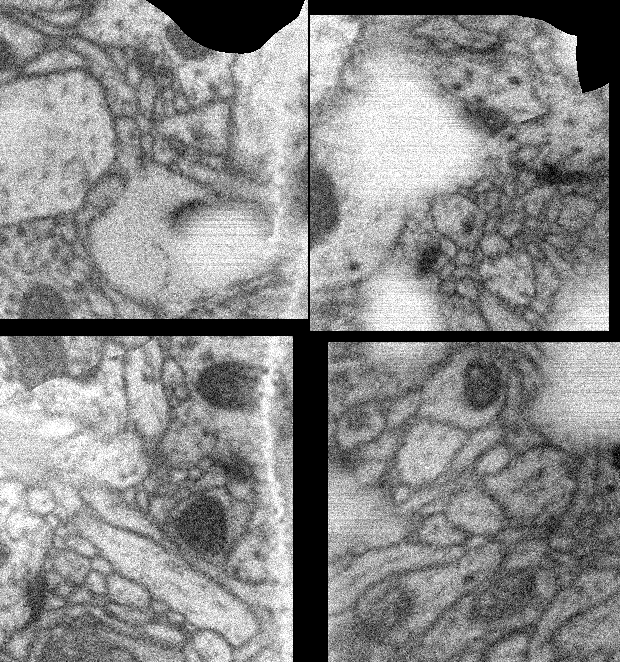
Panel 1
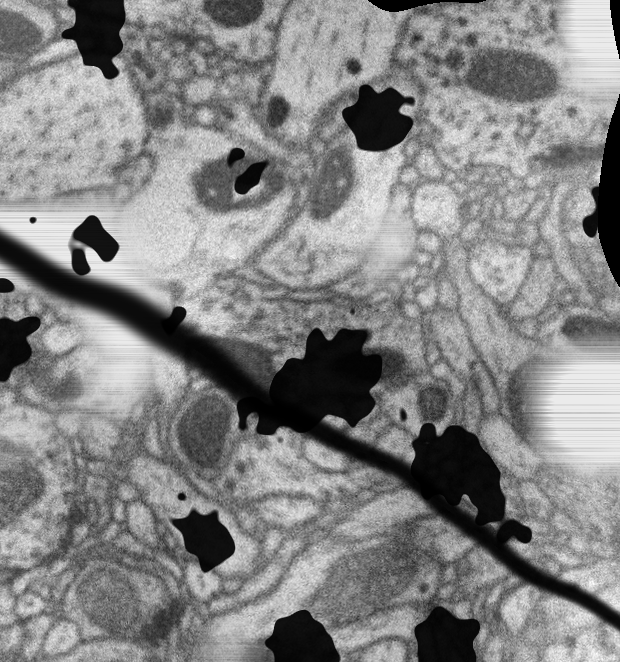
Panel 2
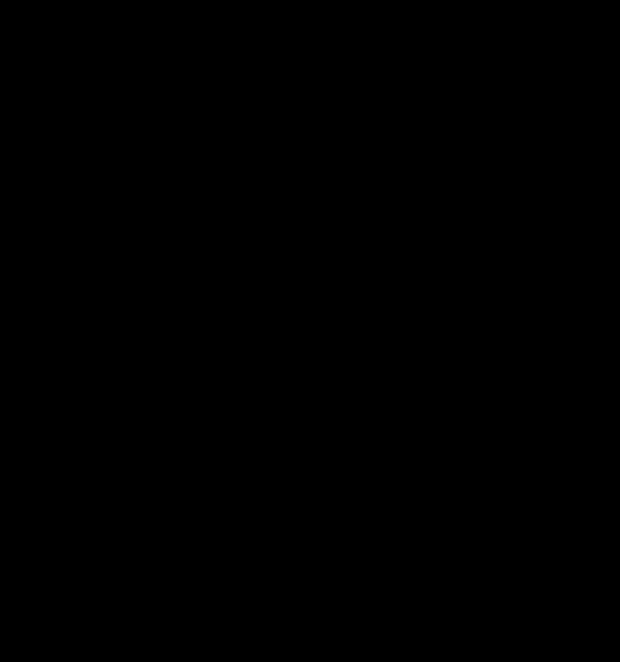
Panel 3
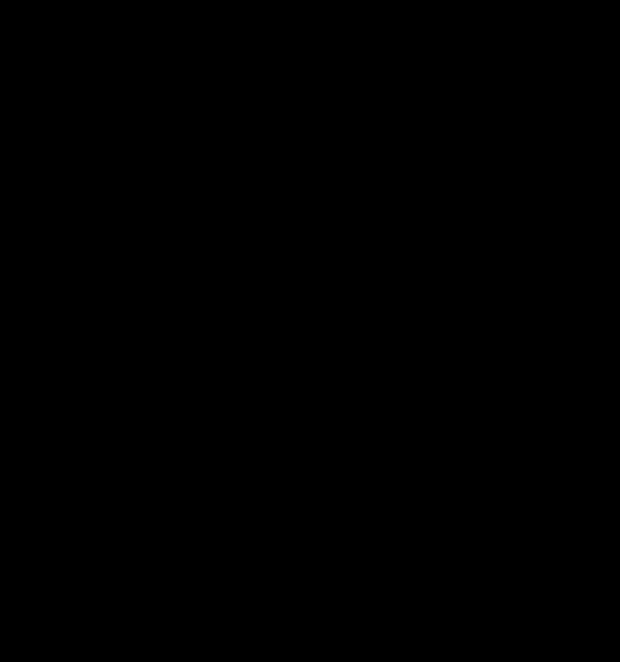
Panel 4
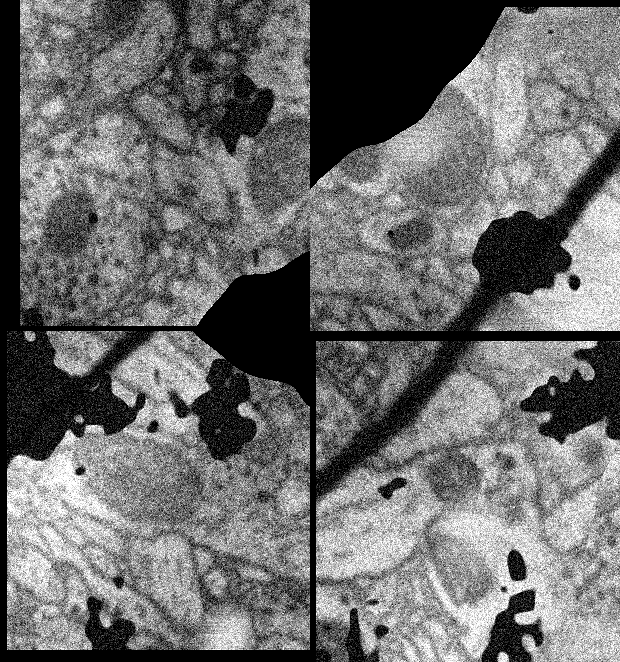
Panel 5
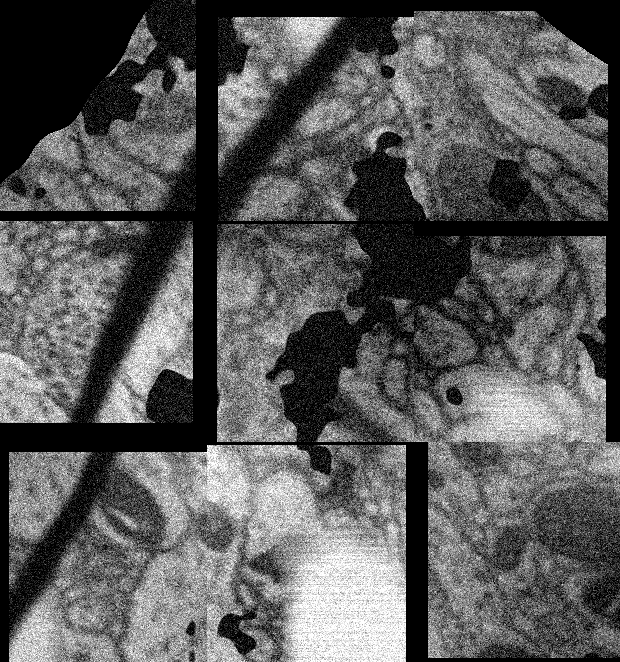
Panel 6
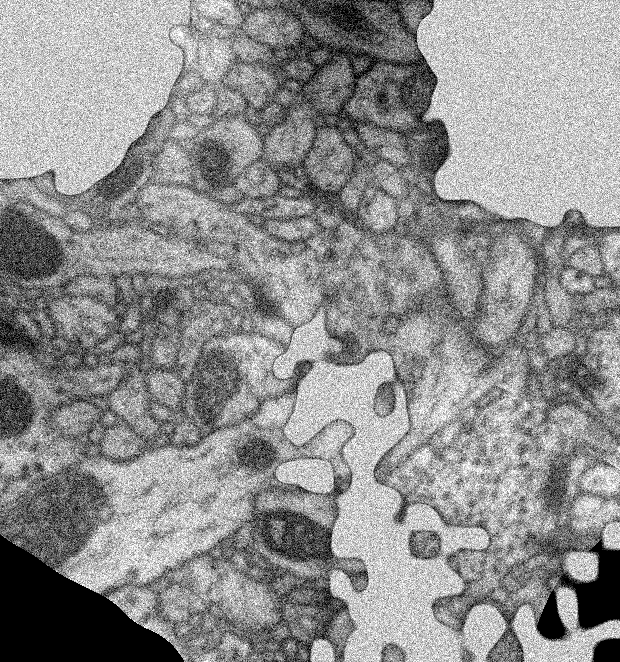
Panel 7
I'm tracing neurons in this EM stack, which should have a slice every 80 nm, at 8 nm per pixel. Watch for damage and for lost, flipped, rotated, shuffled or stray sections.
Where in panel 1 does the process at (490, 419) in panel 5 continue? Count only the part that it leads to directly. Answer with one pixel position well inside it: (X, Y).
(347, 189)

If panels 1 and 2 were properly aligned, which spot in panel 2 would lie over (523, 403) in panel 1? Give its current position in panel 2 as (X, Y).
(463, 420)

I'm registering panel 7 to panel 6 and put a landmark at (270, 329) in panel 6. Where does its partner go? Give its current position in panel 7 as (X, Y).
(406, 359)

